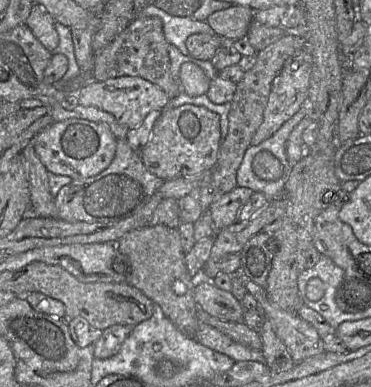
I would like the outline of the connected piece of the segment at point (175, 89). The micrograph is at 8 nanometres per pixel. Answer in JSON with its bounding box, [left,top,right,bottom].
[91,18,181,99]

